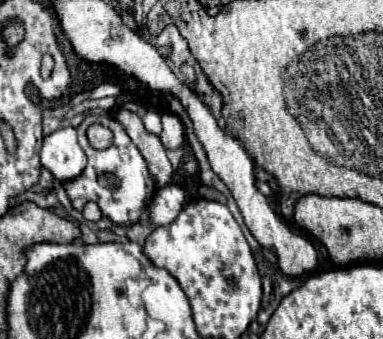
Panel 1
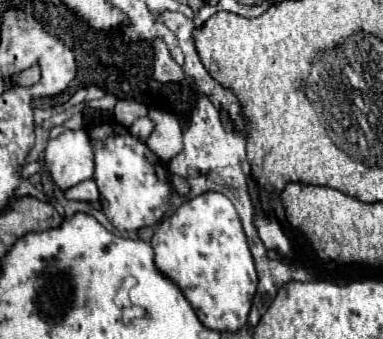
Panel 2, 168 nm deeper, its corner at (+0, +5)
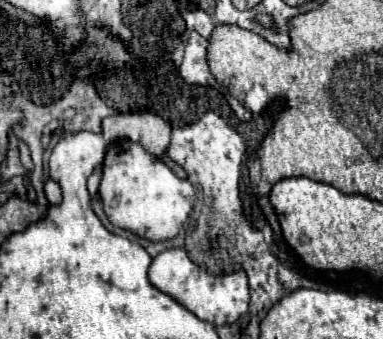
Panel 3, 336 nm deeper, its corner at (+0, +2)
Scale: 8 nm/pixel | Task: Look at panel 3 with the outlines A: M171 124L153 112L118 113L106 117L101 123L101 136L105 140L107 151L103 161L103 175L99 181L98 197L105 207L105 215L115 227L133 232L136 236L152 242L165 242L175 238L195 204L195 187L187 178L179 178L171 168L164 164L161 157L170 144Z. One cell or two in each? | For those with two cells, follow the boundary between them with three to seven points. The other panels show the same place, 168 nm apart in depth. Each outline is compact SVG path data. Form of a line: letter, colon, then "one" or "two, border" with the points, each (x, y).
A: two, border (107, 147), (116, 140), (130, 139), (139, 143), (151, 155), (160, 158)

